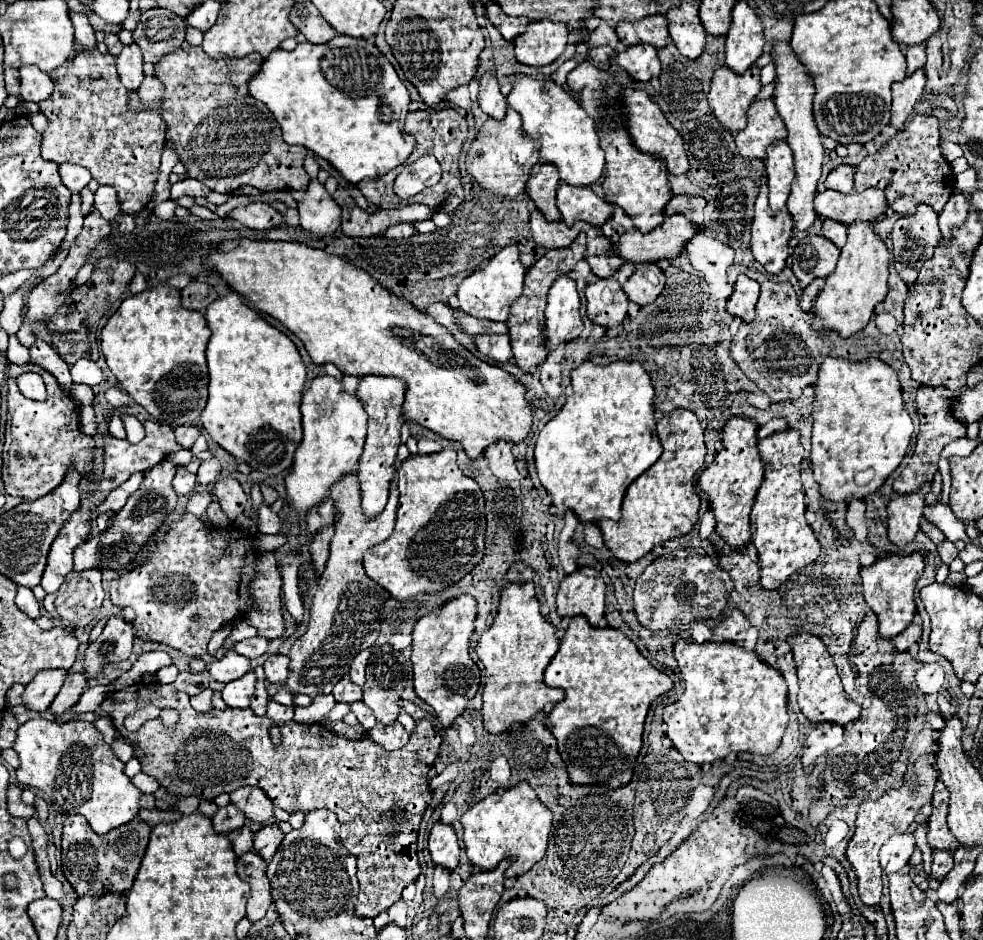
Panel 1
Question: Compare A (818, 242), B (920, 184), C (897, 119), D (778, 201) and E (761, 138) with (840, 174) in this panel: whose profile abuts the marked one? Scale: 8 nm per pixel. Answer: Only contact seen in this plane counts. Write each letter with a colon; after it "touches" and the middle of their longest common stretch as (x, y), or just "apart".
A: apart
B: touches (853, 179)
C: apart
D: apart
E: apart

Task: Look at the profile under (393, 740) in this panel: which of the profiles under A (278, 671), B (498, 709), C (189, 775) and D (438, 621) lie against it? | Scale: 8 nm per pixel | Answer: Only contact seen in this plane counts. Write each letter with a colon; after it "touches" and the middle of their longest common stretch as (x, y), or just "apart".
A: apart
B: apart
C: touches (384, 748)
D: apart

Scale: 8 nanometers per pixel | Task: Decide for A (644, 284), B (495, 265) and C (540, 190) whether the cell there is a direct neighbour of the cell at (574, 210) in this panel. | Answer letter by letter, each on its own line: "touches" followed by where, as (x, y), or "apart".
A: apart
B: apart
C: touches (556, 202)

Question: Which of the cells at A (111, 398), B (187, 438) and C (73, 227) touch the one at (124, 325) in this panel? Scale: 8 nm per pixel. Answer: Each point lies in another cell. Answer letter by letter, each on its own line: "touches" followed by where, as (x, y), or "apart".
A: touches (127, 393)
B: touches (184, 424)
C: apart

